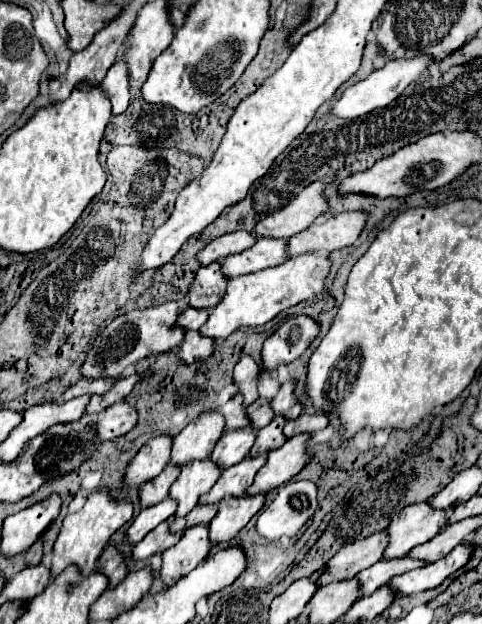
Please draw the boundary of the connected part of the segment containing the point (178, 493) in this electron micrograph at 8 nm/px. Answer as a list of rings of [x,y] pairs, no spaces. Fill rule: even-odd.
[[[211,459],[183,467],[177,481],[169,489],[169,499],[177,503],[177,511],[169,521],[173,521],[175,517],[185,517],[199,503],[199,497],[209,493],[219,475],[221,471],[213,465]]]

